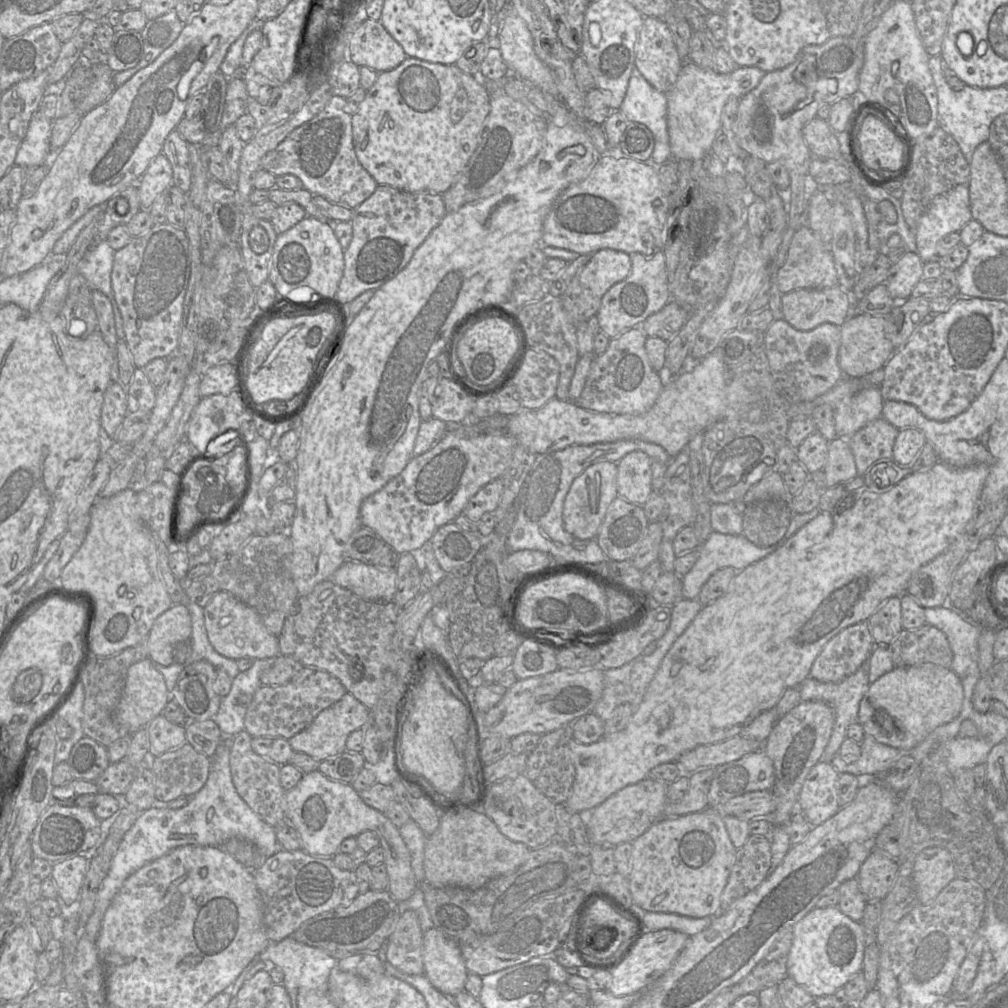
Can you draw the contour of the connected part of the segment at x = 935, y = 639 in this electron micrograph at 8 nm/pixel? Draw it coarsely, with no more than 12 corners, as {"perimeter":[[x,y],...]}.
{"perimeter":[[929,624],[902,630],[887,647],[895,667],[951,669],[947,637]]}

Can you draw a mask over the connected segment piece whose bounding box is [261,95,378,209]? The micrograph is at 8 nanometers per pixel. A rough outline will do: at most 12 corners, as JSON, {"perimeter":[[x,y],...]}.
{"perimeter":[[346,98],[261,160],[275,176],[357,208],[377,182],[356,157]]}

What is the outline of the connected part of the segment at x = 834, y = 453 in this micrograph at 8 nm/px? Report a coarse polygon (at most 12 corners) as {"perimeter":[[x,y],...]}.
{"perimeter":[[847,439],[829,441],[827,488],[858,475]]}

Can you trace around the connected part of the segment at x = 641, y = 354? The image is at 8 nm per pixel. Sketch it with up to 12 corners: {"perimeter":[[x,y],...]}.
{"perimeter":[[639,326],[595,355],[576,403],[640,414],[664,383]]}

